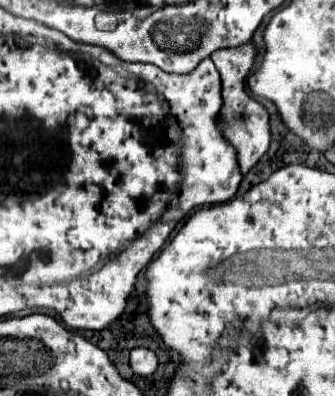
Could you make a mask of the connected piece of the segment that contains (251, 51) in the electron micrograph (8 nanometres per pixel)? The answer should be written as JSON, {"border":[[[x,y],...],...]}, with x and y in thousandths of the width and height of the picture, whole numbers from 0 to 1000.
{"border":[[[740,104],[716,119],[651,124],[633,134],[633,154],[663,194],[663,245],[669,245],[663,336],[710,381],[716,432],[728,442],[776,407],[776,396],[800,381],[800,366],[806,366],[806,290],[800,290],[800,280],[788,280],[788,270],[764,250],[752,250],[734,235],[734,220],[728,220],[728,205],[764,154],[764,139],[770,139],[770,119],[752,104]]]}

